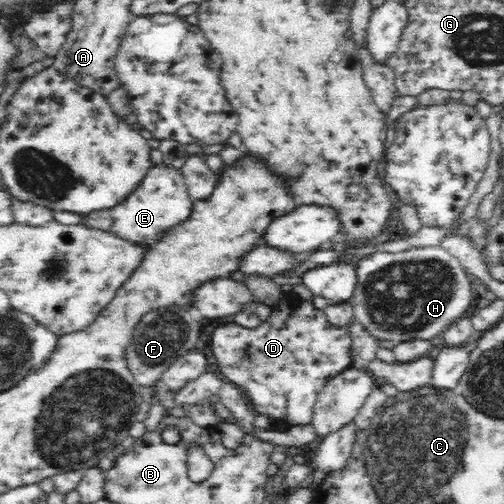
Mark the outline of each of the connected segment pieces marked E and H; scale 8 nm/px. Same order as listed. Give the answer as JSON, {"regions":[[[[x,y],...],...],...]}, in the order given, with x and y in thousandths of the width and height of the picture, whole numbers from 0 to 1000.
{"regions":[[[[313,325],[294,337],[294,349],[278,361],[278,369],[234,409],[179,421],[167,429],[167,446],[179,452],[226,460],[234,472],[274,480],[274,484],[302,484],[317,476],[317,468],[353,440],[365,440],[377,429],[381,397],[373,389],[373,373],[359,341]]],[[[873,486],[819,492],[798,500],[746,500],[722,510],[706,524],[708,562],[696,605],[700,627],[722,651],[752,675],[802,679],[821,671],[861,671],[881,659],[897,639],[942,603],[938,581],[948,567],[927,544],[911,512],[881,496]]]]}

